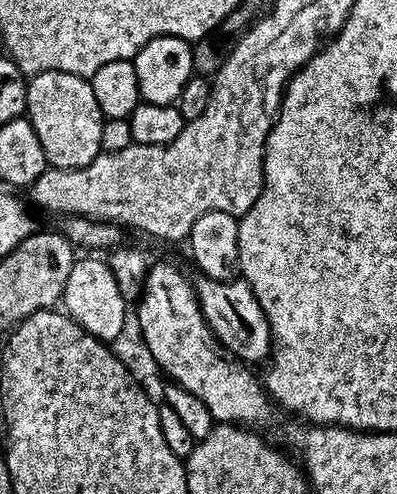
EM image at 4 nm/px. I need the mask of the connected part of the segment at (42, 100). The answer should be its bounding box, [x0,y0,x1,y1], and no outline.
[24,72,106,168]

